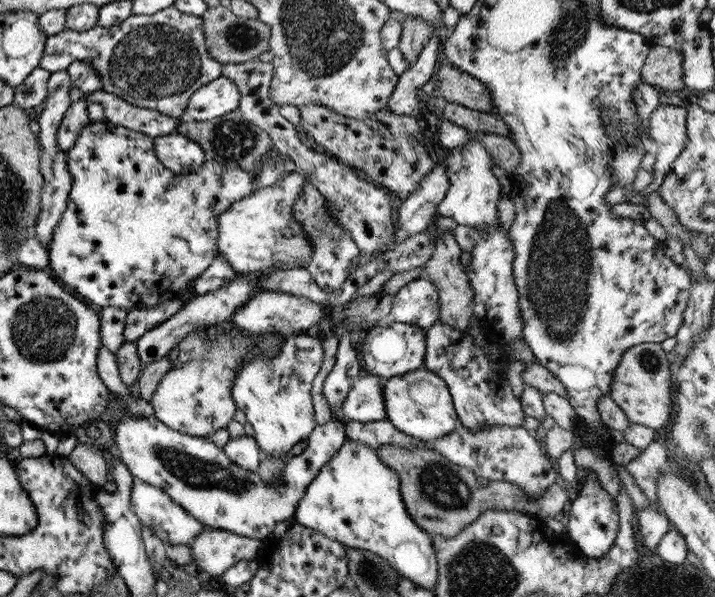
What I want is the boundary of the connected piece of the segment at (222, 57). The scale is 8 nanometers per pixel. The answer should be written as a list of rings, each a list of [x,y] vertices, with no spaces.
[[[222,5],[208,7],[202,17],[206,48],[210,56],[223,65],[242,64],[247,60],[257,59],[260,54],[270,49],[270,26],[264,24],[259,18],[240,18],[229,7]]]

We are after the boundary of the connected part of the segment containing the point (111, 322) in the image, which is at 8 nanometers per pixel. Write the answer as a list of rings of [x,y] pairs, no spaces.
[[[122,308],[99,309],[101,342],[114,356],[125,342],[124,328],[126,327],[128,314],[129,311]]]

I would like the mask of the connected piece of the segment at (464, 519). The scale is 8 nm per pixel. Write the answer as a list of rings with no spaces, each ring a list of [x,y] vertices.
[[[382,444],[377,453],[382,462],[398,473],[400,492],[408,515],[430,535],[455,537],[482,513],[492,509],[516,510],[526,515],[532,514],[544,522],[550,514],[558,514],[568,500],[566,489],[560,483],[554,483],[539,496],[526,496],[520,488],[506,481],[492,481],[482,487],[470,469],[450,462],[434,449],[418,446],[399,448],[393,444]]]

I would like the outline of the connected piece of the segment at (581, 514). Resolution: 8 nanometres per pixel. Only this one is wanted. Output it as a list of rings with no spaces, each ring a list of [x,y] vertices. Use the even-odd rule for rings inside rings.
[[[587,467],[586,469],[587,475],[581,483],[580,492],[570,506],[567,533],[582,553],[592,558],[600,558],[610,551],[616,541],[620,529],[619,510],[617,501],[602,488],[598,474]]]

